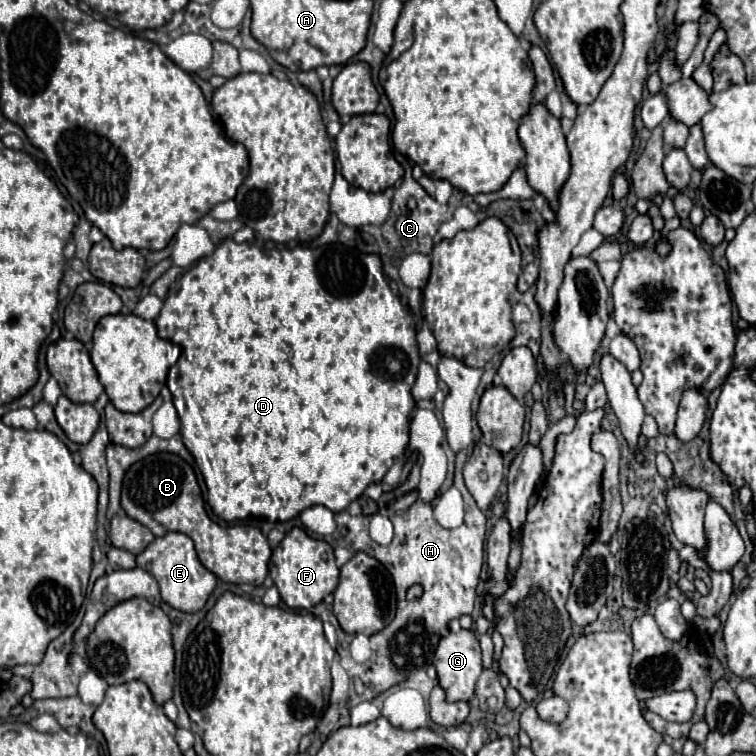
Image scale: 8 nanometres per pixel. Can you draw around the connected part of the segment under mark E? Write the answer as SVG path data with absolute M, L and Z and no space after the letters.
M165 533L163 537L155 537L137 555L137 567L149 571L157 579L161 587L161 599L165 603L185 613L195 613L203 609L207 597L217 585L217 577L201 565L193 541L183 533Z

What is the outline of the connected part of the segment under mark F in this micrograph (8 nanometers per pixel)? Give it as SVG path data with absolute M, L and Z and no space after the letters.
M293 527L279 547L272 553L269 561L269 576L281 593L281 599L291 609L309 609L321 603L329 593L335 591L339 581L339 567L335 565L333 549L321 539L309 537L303 529Z

